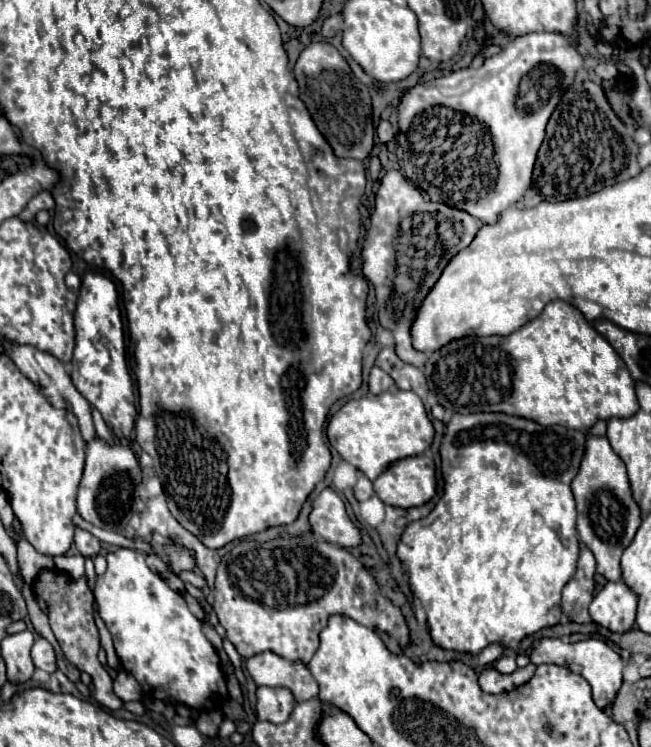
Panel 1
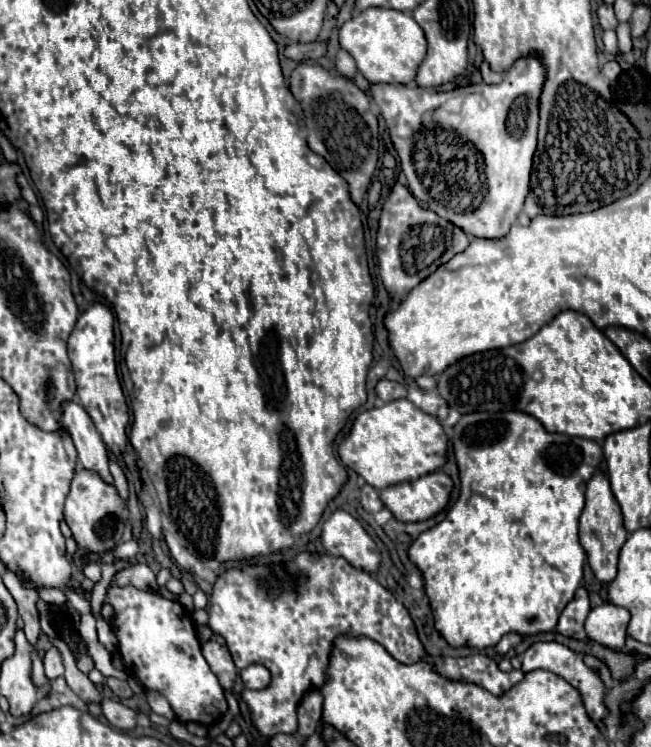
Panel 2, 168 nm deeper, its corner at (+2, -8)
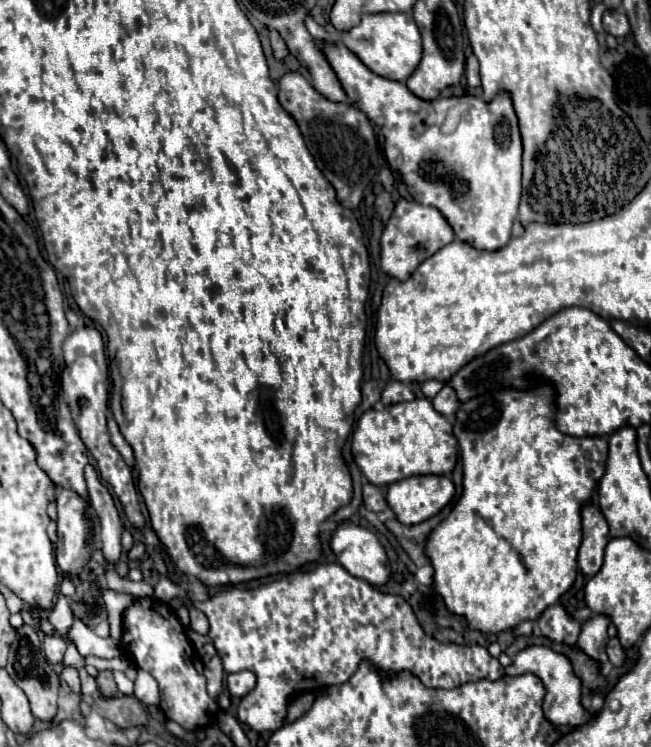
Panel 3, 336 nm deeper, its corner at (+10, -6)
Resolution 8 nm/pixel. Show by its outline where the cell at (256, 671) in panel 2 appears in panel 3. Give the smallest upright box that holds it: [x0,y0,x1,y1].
[227,671,257,699]

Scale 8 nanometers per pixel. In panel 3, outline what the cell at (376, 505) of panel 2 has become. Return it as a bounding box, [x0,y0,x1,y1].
[363,485,387,511]

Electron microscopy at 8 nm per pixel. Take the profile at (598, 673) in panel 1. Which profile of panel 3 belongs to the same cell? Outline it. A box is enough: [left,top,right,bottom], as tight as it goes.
[505,647,589,725]

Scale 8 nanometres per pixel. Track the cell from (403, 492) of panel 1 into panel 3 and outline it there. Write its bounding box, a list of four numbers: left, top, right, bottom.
[385,475,455,525]

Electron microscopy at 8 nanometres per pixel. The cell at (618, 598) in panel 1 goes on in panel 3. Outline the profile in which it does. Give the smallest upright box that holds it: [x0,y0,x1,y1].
[577,615,609,665]

